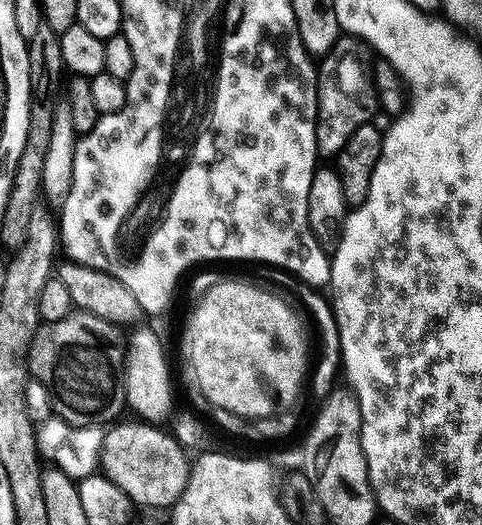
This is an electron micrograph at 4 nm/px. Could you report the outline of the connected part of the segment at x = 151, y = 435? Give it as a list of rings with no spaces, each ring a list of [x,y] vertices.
[[[119,422],[105,432],[101,470],[135,506],[171,508],[185,490],[191,475],[187,450],[159,426],[144,422]]]

